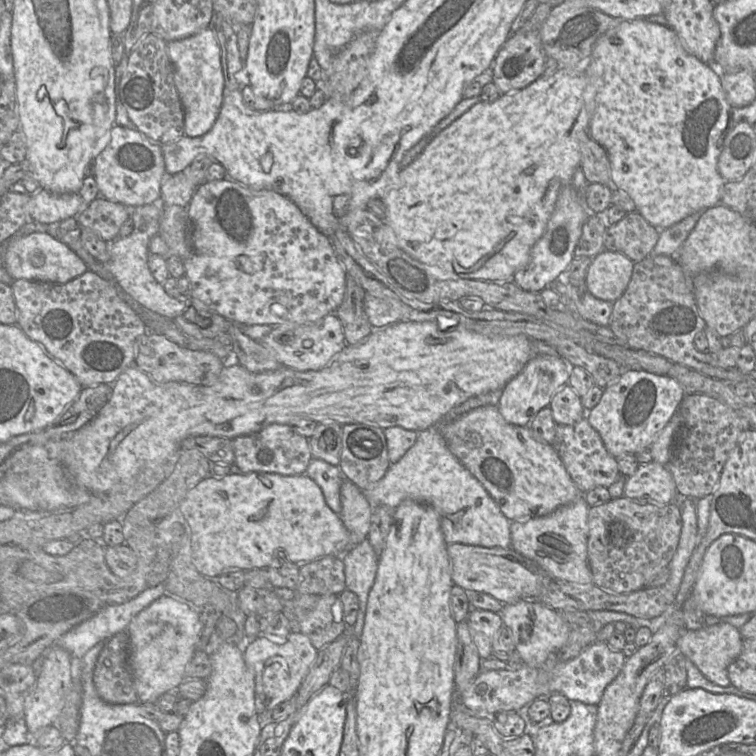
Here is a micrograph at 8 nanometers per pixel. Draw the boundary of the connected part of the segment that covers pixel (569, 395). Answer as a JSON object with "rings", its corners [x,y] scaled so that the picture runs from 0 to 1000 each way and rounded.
{"rings":[[[753,509],[743,512],[730,526],[726,540],[737,562],[757,562],[775,552],[769,525]]]}

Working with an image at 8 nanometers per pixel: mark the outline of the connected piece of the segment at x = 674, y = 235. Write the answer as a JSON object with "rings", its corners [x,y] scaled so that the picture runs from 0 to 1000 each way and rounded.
{"rings":[[[929,279],[921,280],[898,295],[878,303],[860,337],[894,337],[922,296]]]}

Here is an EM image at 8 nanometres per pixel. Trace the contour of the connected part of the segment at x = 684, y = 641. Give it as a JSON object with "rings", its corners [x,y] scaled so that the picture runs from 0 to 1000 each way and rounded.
{"rings":[[[951,824],[948,827],[931,828],[918,835],[905,832],[896,848],[896,856],[897,861],[915,874],[937,899],[955,909],[967,906],[962,885],[981,861],[978,831],[972,831],[963,824]]]}

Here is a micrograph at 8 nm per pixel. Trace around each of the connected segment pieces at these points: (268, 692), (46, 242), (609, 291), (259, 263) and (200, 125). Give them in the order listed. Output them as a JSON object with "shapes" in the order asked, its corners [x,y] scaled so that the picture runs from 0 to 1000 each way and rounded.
{"shapes":[[[[389,831],[374,852],[366,852],[352,840],[344,840],[321,854],[321,868],[337,896],[337,919],[353,940],[360,940],[373,929],[392,919],[411,880],[418,873],[421,860],[409,844]]],[[[56,307],[13,313],[8,320],[4,348],[17,370],[32,369],[58,374],[89,374],[116,358],[112,347],[87,323],[66,310]]],[[[798,331],[780,349],[774,377],[788,394],[812,401],[833,373],[839,347],[820,333]]],[[[299,234],[292,238],[271,239],[261,246],[246,276],[253,295],[254,335],[251,340],[241,345],[245,354],[243,365],[251,373],[250,394],[267,398],[290,417],[321,433],[332,430],[394,433],[417,429],[433,417],[444,415],[455,392],[458,361],[446,341],[437,316],[423,307],[382,262],[358,251],[333,250]]],[[[270,37],[239,53],[221,56],[230,91],[230,111],[243,146],[243,179],[263,181],[283,165],[295,135],[296,101],[292,65],[279,37]]]]}

